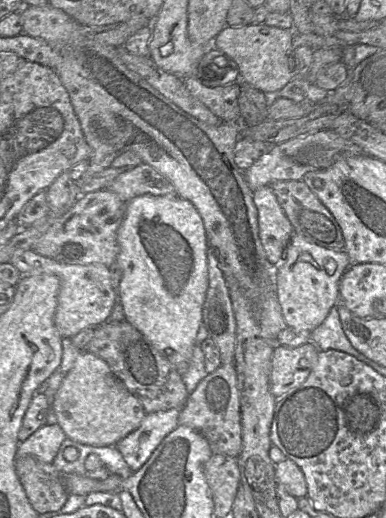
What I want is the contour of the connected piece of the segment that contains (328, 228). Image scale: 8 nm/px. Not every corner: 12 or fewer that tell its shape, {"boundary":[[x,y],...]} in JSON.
{"boundary":[[303,180],[269,186],[295,234],[344,251],[331,212]]}

